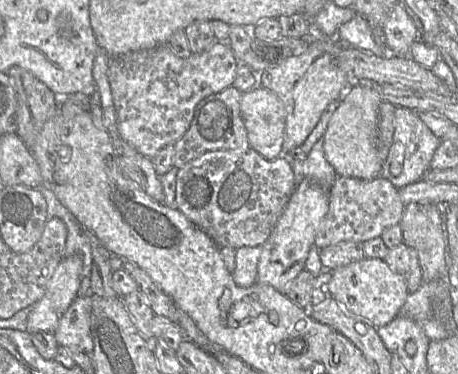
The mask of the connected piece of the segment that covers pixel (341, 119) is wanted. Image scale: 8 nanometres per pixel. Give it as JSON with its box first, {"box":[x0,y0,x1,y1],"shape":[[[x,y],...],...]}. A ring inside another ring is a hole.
{"box":[323,80,384,181],"shape":[[[357,80],[353,82],[351,86],[348,87],[348,89],[344,92],[343,96],[339,100],[338,107],[333,113],[328,126],[326,128],[326,131],[323,136],[323,150],[326,157],[326,160],[329,162],[329,164],[334,168],[336,174],[338,177],[348,177],[348,178],[355,178],[359,180],[365,180],[370,181],[373,180],[381,175],[381,171],[383,168],[383,162],[381,161],[378,150],[377,150],[377,120],[378,120],[378,111],[379,106],[383,102],[379,93],[379,86],[384,84],[379,84],[374,81],[370,80]]]}

